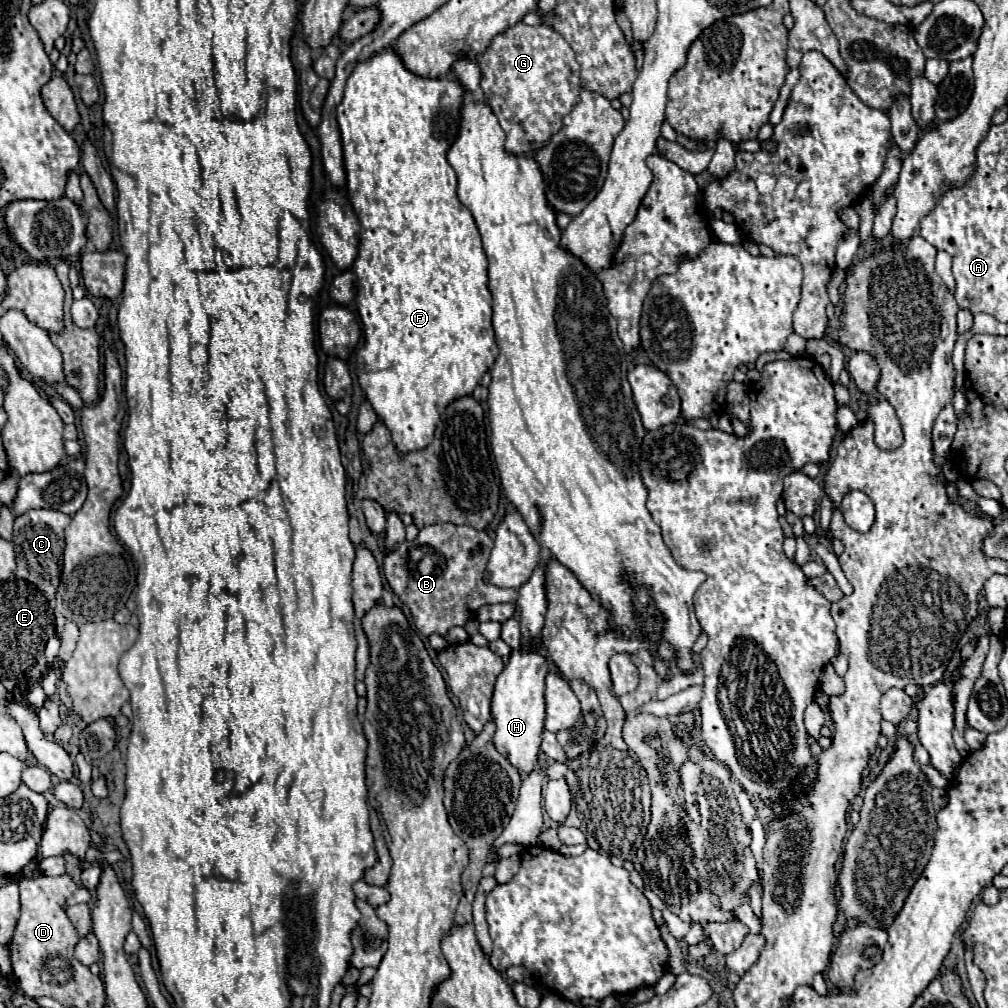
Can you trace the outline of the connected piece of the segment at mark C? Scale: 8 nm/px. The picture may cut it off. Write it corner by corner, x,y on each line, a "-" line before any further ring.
28,510
14,520
12,544
16,550
16,578
34,584
48,602
54,602
60,574
62,574
62,552
64,552
64,526
68,526
70,516
58,510

